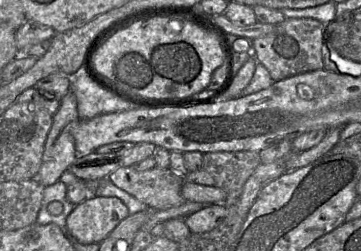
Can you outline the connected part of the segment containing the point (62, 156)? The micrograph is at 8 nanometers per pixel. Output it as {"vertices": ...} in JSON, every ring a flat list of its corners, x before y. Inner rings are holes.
{"vertices":[[71,90,60,99,60,107,53,115,42,163,34,179,44,187,55,184,77,158,72,129,77,123,78,112,74,92]]}

